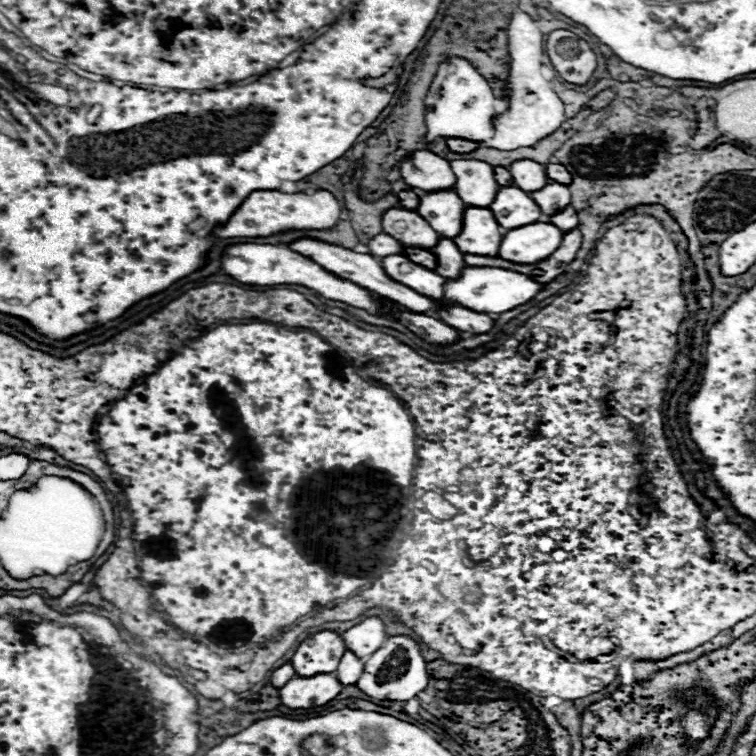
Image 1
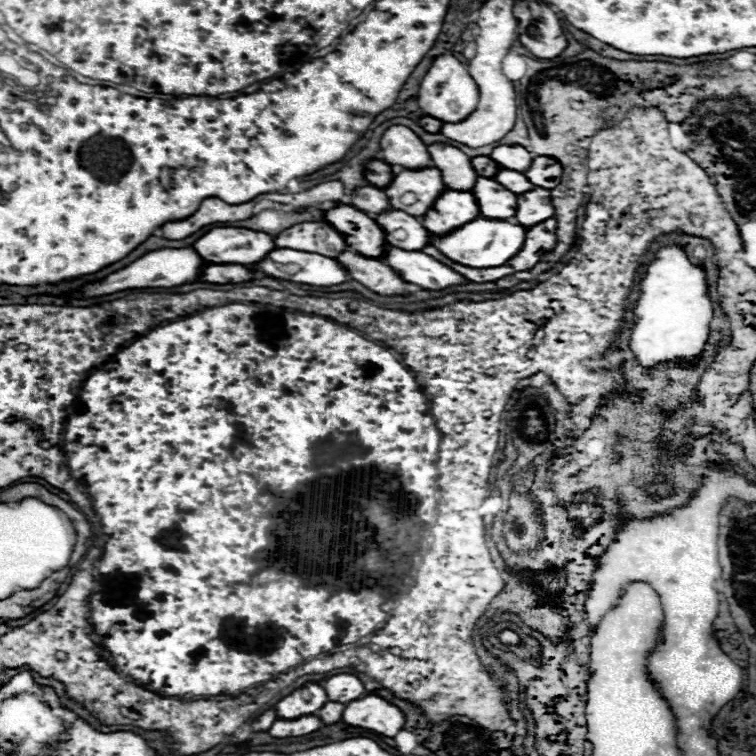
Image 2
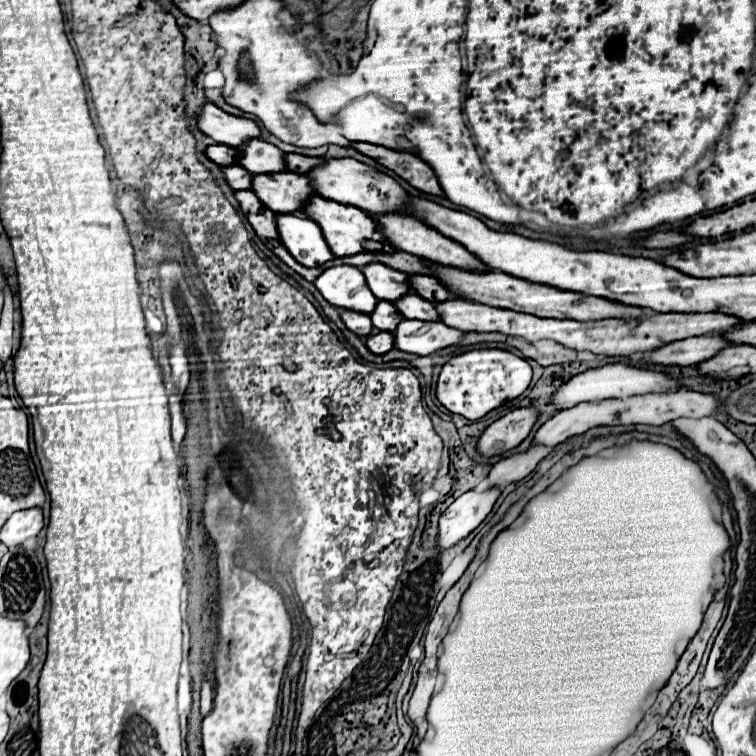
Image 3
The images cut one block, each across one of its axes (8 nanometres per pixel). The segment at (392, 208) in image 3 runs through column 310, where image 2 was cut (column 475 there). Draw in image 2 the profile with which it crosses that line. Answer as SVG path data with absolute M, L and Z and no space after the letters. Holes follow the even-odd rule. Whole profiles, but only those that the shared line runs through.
M430 144L428 152L434 160L434 166L440 170L446 188L470 192L478 178L470 156L448 144Z

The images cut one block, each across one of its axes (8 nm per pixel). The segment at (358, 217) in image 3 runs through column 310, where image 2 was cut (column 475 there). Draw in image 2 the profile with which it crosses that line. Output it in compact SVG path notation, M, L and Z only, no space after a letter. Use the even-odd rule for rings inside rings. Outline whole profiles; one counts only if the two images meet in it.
M446 190L434 202L430 212L422 218L422 224L428 228L430 234L444 236L476 220L478 216L480 208L474 194L460 190Z

